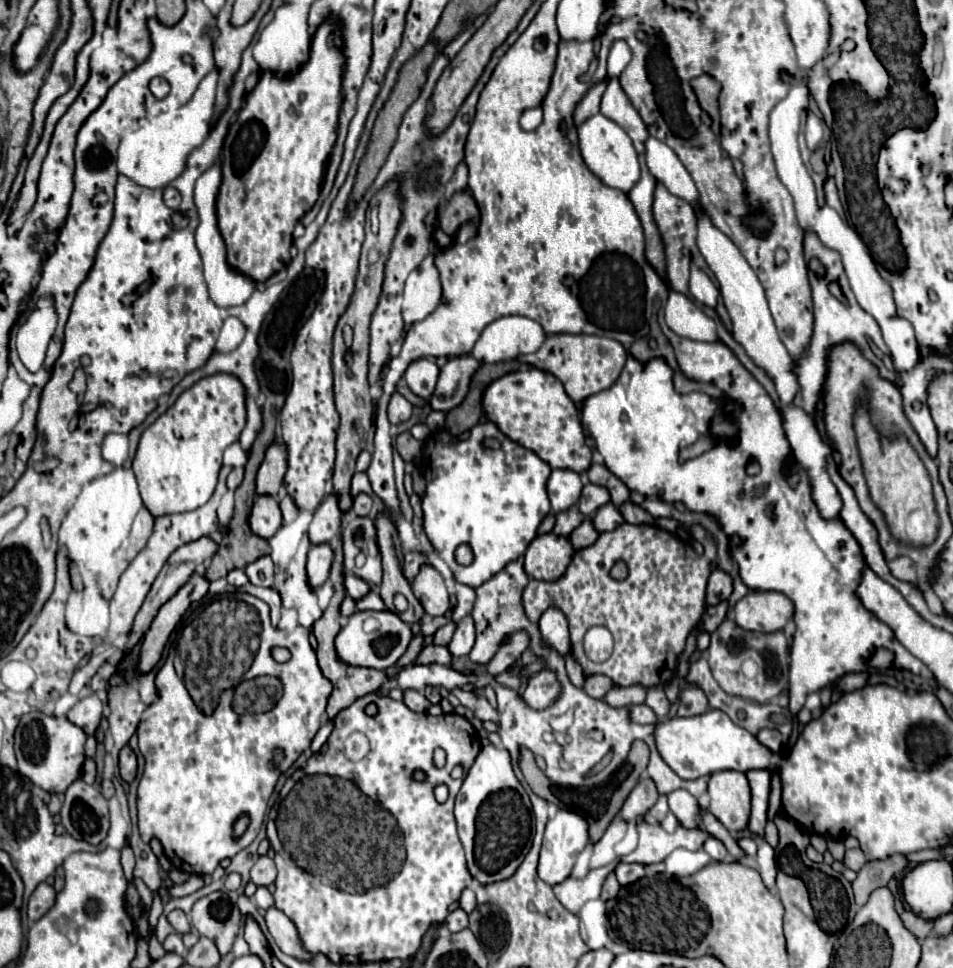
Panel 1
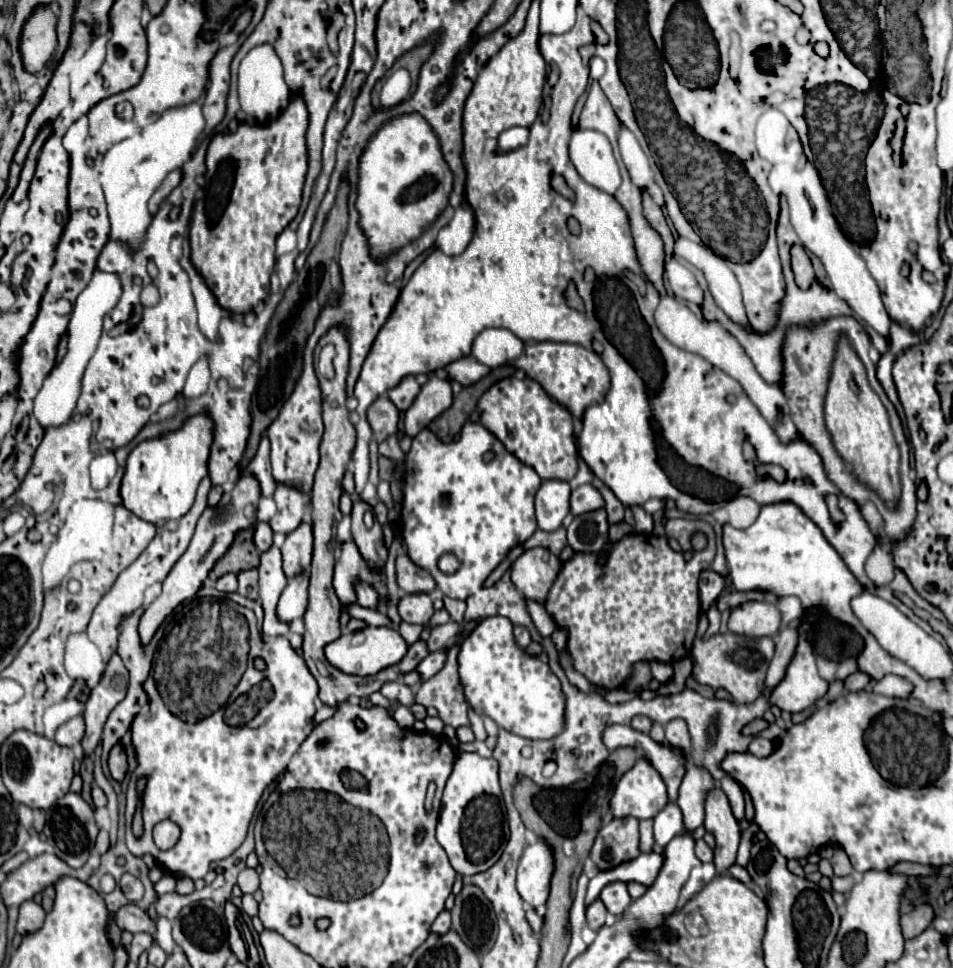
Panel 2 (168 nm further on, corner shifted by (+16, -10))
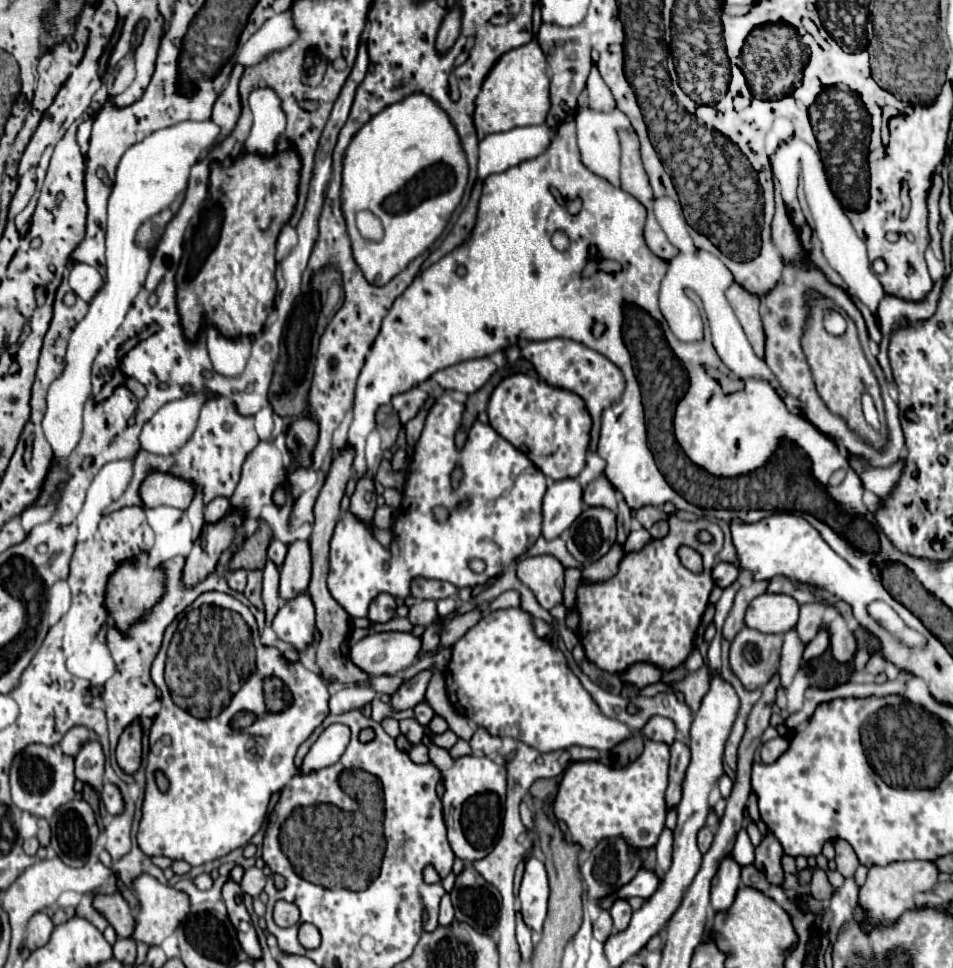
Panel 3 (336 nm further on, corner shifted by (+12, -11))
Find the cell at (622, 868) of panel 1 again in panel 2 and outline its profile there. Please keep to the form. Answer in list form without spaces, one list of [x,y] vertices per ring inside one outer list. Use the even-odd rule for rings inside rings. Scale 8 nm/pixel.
[[[610,883],[610,885],[606,885],[602,889],[600,899],[606,905],[608,913],[612,913],[612,915],[622,915],[626,911],[626,907],[632,903],[632,897],[626,891],[626,883]]]

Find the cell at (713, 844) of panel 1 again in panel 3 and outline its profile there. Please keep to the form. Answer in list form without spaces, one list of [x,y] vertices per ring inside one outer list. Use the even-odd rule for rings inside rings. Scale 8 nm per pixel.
[[[704,826],[704,828],[700,830],[700,834],[698,834],[698,848],[700,848],[702,854],[708,852],[708,848],[712,846],[712,840],[714,840],[714,834]]]

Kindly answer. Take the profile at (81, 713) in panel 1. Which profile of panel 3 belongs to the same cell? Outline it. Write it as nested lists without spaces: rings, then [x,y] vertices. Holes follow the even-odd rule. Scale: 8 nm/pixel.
[[[74,726],[64,734],[60,748],[64,754],[74,756],[80,750],[80,746],[84,746],[84,742],[88,742],[88,738],[90,738],[90,730],[86,726]]]

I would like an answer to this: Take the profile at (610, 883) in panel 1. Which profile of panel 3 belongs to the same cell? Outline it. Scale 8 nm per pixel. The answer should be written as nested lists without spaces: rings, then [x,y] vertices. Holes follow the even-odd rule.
[[[600,910],[600,916],[594,922],[594,938],[598,942],[604,942],[608,938],[608,934],[612,934],[612,932],[614,932],[614,926],[612,926],[612,918],[610,918],[608,910]]]

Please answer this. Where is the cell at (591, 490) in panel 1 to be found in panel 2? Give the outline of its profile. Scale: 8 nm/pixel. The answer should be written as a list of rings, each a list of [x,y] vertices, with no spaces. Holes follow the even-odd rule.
[[[586,483],[572,491],[570,507],[572,507],[572,515],[580,515],[580,513],[588,513],[588,511],[604,507],[604,499],[592,483]]]

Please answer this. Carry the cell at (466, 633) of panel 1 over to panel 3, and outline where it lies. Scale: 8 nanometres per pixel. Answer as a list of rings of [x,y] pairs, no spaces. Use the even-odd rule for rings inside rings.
[[[422,670],[414,678],[404,682],[400,686],[400,690],[396,694],[392,694],[392,708],[406,710],[406,708],[414,708],[416,704],[420,704],[424,700],[430,678],[432,678],[432,670]]]

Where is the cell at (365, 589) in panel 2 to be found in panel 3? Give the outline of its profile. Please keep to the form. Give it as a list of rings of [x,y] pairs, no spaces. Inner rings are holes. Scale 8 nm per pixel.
[[[378,594],[372,600],[372,604],[370,604],[368,618],[372,622],[388,622],[388,618],[394,616],[394,610],[396,610],[394,596],[390,596],[390,594]]]

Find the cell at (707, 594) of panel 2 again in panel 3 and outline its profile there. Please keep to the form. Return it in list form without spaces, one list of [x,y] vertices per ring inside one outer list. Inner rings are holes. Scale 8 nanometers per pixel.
[[[718,562],[714,568],[712,568],[712,580],[716,586],[720,588],[728,588],[736,578],[738,578],[738,566],[734,564],[728,564],[728,562]]]

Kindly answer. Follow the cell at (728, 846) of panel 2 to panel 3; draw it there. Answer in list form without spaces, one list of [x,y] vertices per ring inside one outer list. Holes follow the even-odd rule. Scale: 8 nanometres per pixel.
[[[726,856],[712,880],[712,896],[710,902],[716,912],[726,910],[736,896],[736,890],[740,888],[740,864],[732,858]]]

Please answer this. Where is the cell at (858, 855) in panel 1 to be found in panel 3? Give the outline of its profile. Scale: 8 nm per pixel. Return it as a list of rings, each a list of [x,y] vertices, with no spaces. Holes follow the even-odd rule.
[[[836,840],[834,842],[834,848],[836,848],[836,868],[838,872],[844,876],[844,878],[852,878],[856,868],[858,868],[858,858],[856,858],[856,852],[852,850],[852,846],[848,846],[848,842],[844,840]]]

